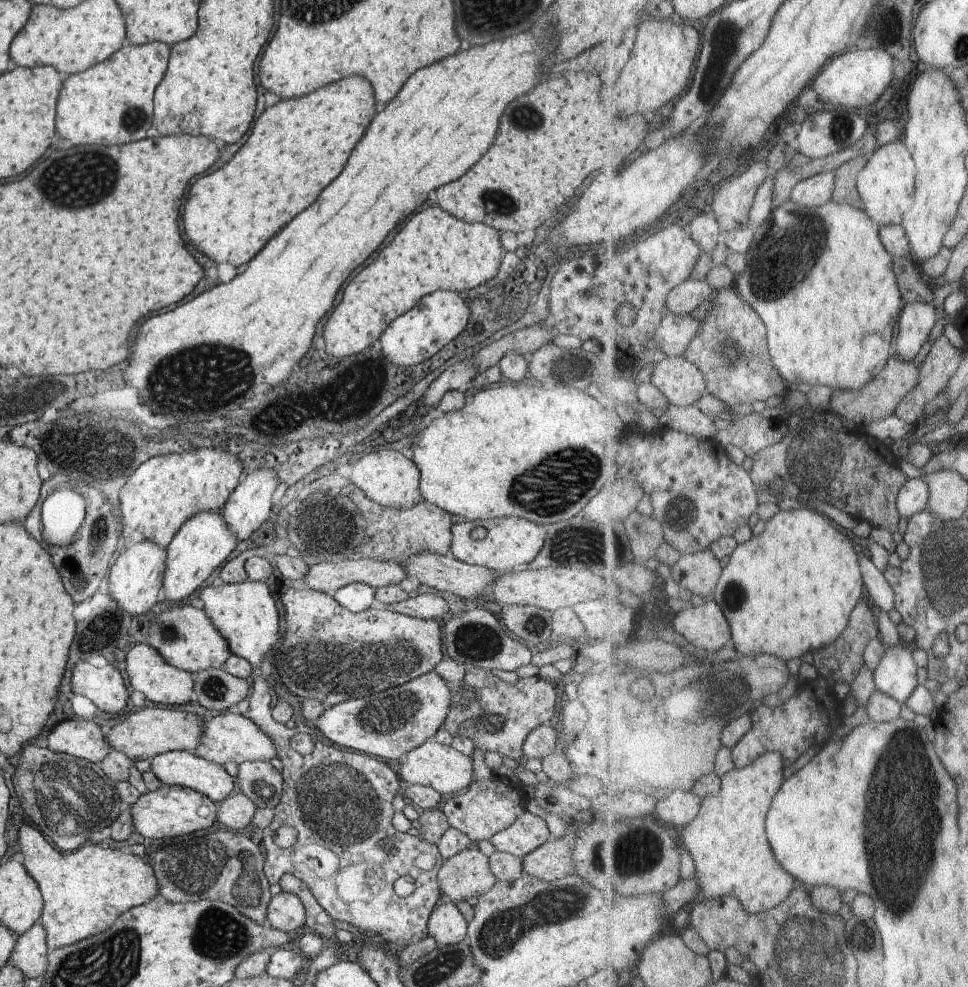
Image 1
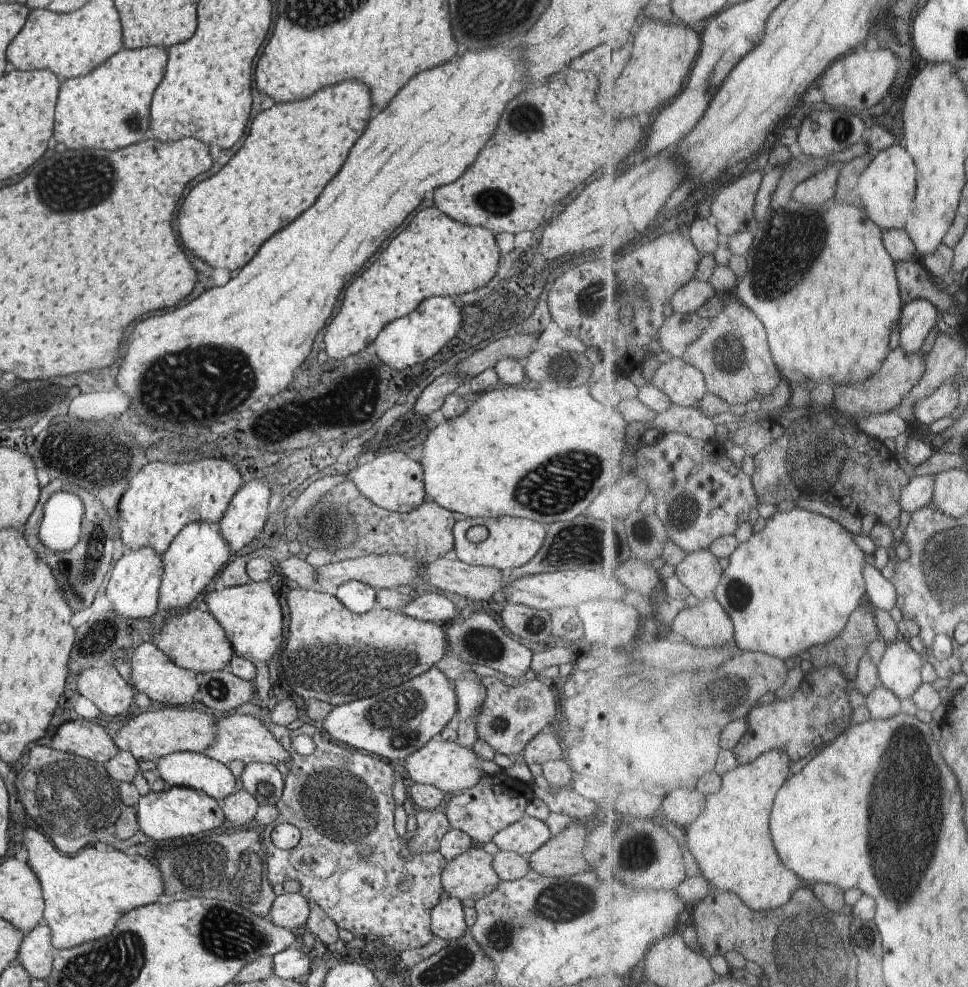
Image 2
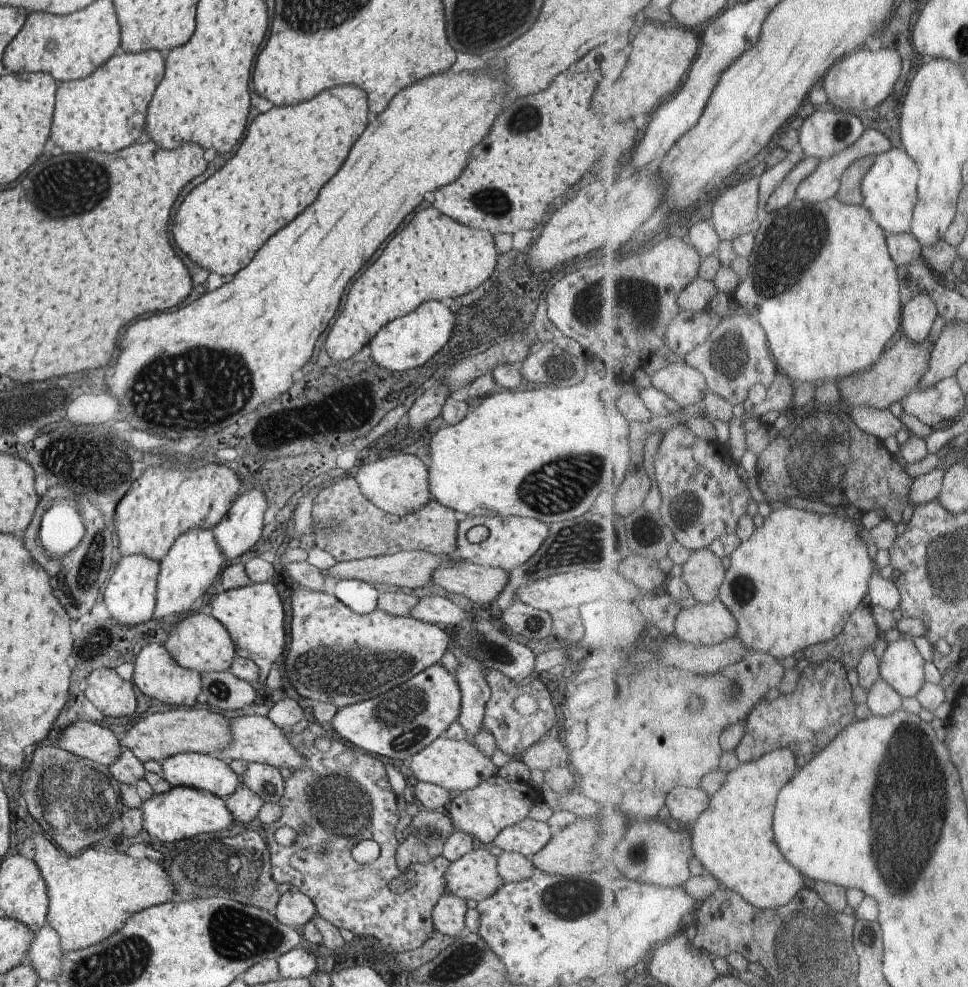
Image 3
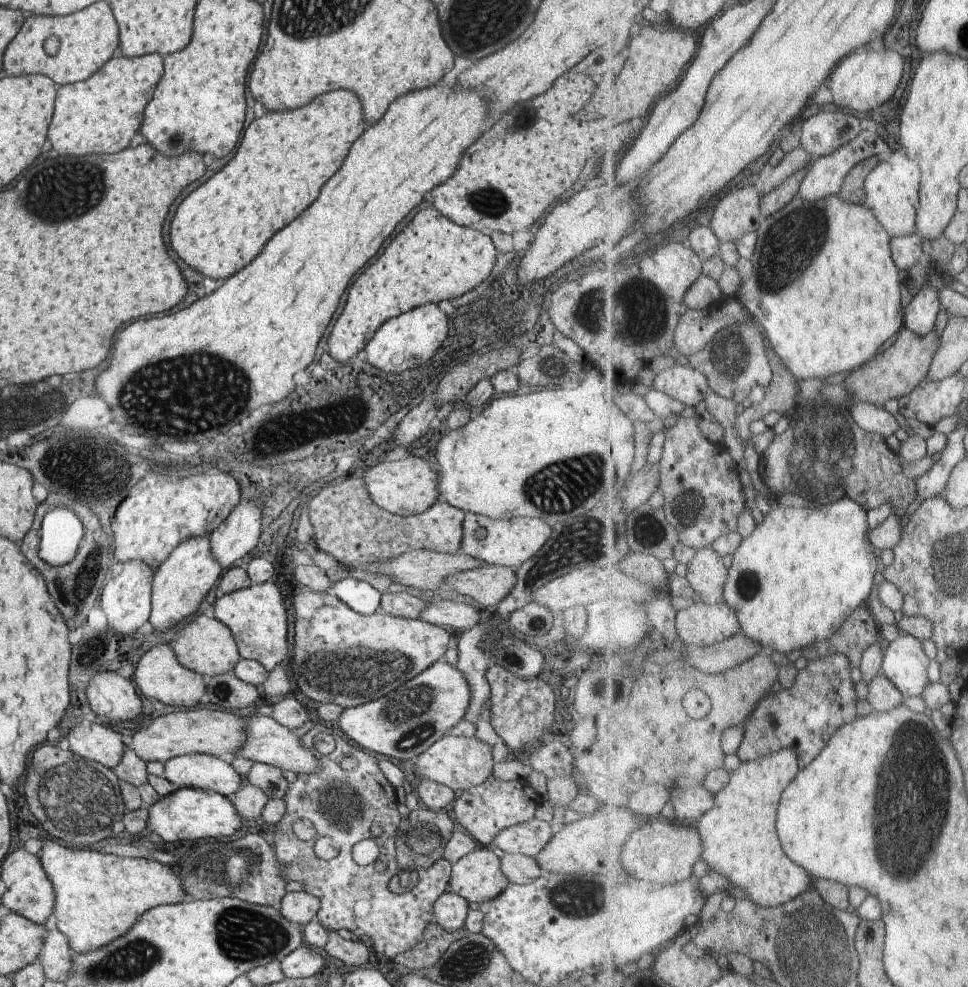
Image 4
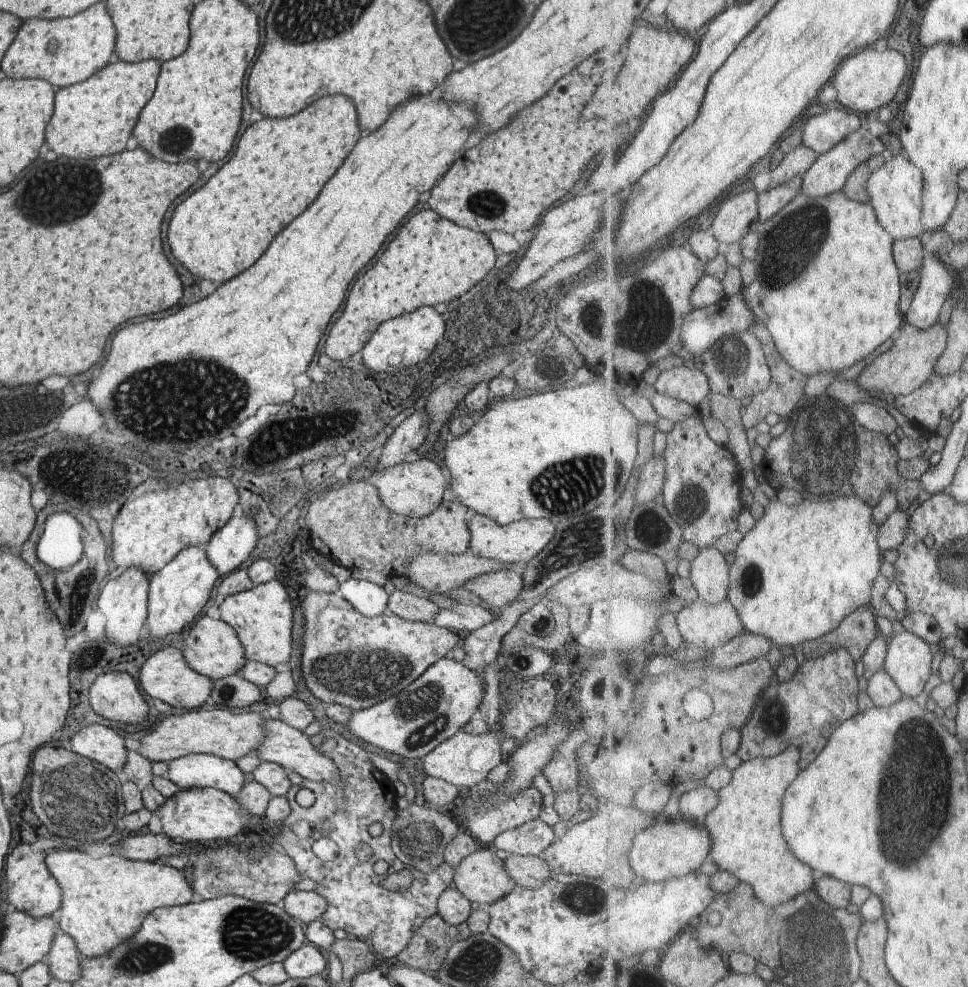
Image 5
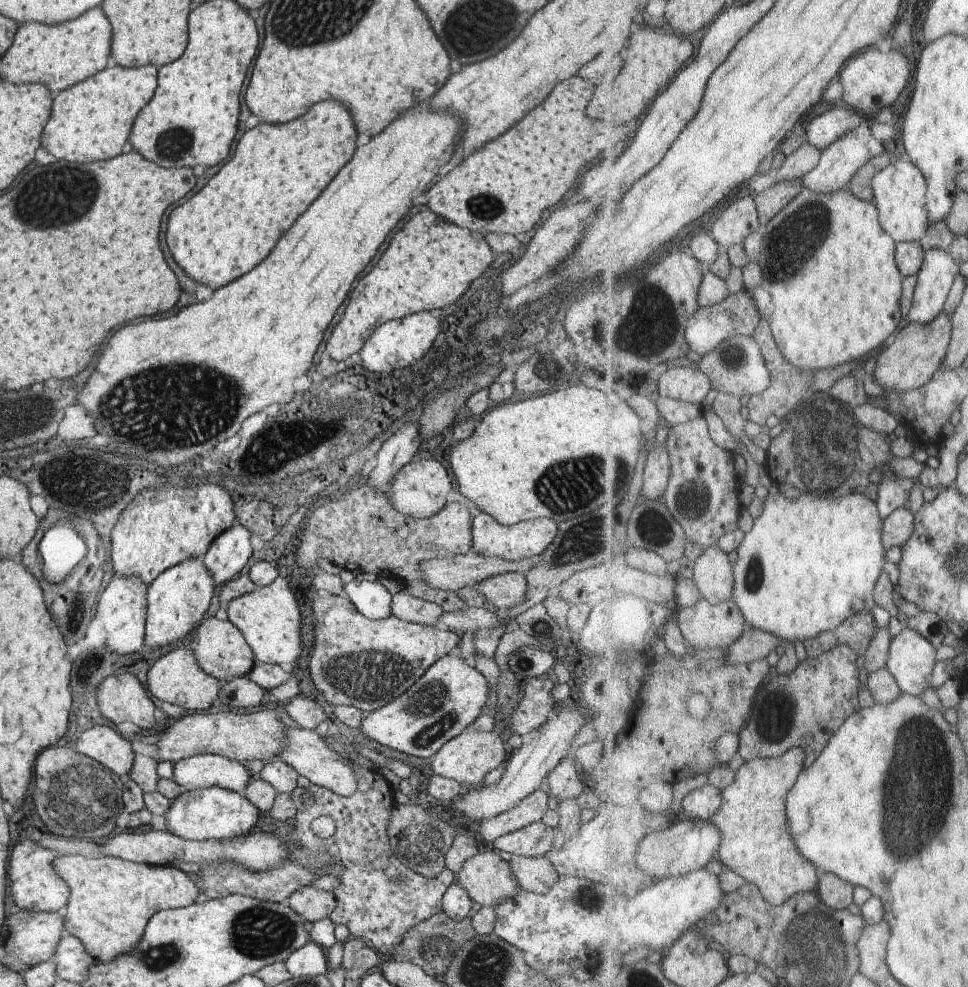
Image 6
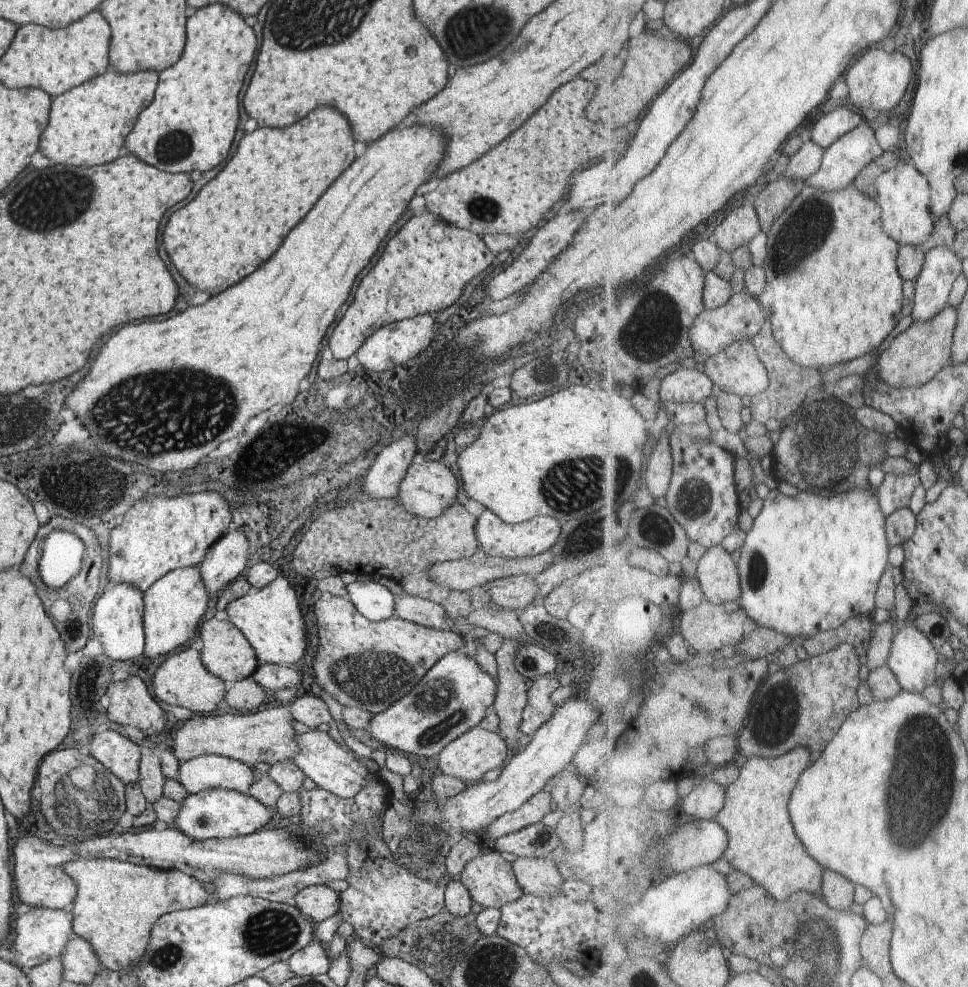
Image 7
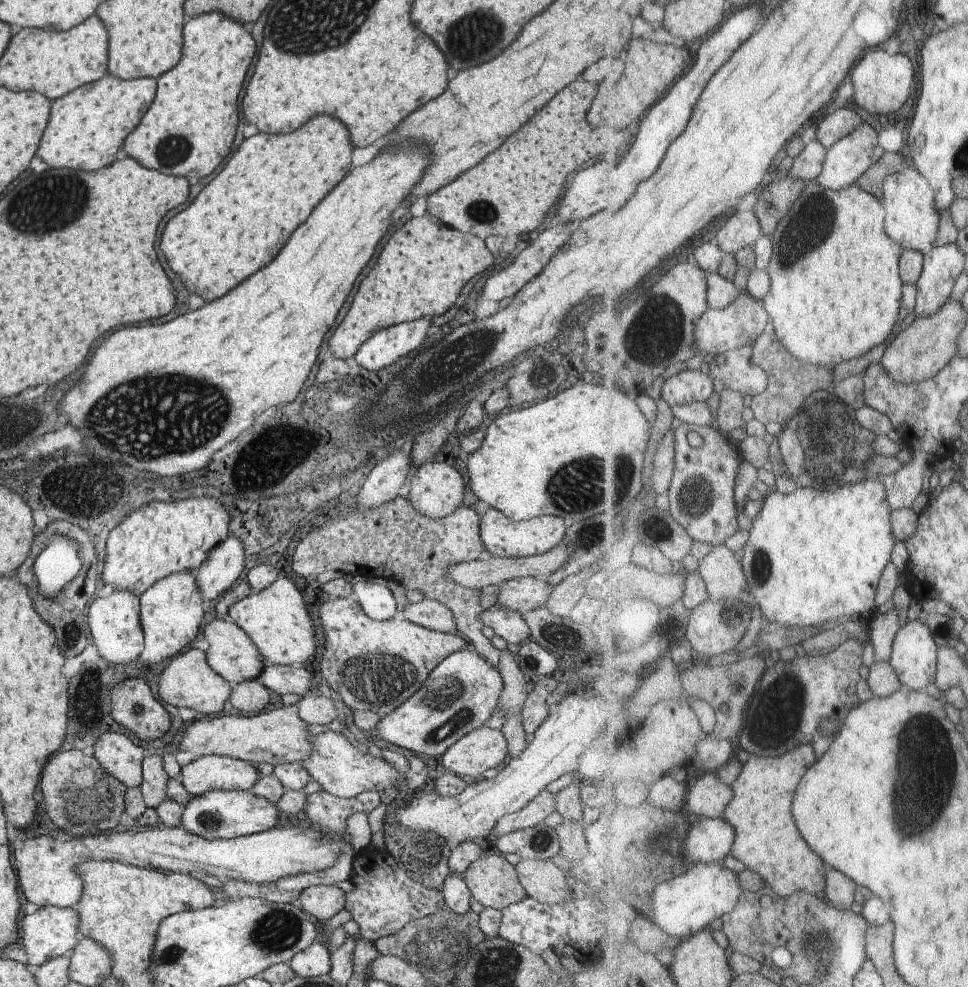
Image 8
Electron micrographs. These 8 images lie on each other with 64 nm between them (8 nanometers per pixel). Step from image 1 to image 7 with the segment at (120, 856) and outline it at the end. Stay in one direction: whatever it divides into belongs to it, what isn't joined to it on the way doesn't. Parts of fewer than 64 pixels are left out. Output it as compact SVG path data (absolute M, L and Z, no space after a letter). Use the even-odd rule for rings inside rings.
M85 853L67 863L65 871L77 884L77 895L70 910L74 935L87 940L103 966L111 971L128 969L141 960L158 917L201 907L206 904L210 893L207 886L189 872L94 858Z

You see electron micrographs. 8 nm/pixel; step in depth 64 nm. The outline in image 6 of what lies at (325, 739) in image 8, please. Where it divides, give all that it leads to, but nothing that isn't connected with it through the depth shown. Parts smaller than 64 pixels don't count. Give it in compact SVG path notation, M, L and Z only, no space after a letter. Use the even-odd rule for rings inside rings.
M287 727L285 748L276 756L284 759L290 767L306 777L312 785L332 790L340 796L350 796L356 792L357 774L347 755L344 757L328 748L324 737L312 729L292 729Z

